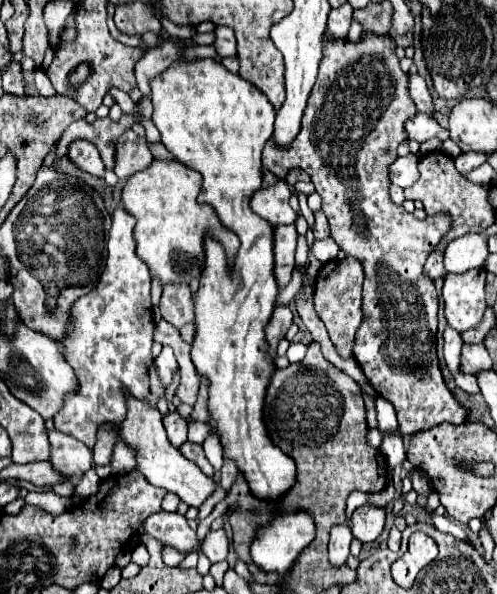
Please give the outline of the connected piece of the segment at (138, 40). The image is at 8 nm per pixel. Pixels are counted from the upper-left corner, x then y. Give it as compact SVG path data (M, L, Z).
M112 17L107 18L107 24L109 31L114 39L118 40L119 42L125 45L129 45L135 48L138 48L139 46L142 45L142 38L140 35L129 36L127 34L121 33L121 31L117 29Z

